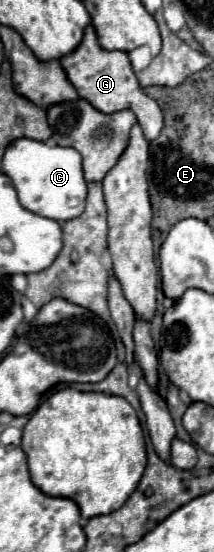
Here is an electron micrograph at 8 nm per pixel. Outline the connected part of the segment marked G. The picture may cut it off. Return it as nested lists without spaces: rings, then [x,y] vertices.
[[[88,25],[84,29],[84,37],[82,37],[80,45],[72,53],[64,55],[60,59],[60,63],[66,69],[66,75],[70,77],[78,95],[82,99],[90,101],[98,111],[114,113],[114,111],[130,109],[136,115],[136,119],[138,119],[138,123],[140,123],[148,141],[152,141],[160,135],[164,123],[162,123],[162,111],[160,111],[158,103],[142,91],[136,75],[132,73],[130,59],[124,51],[106,51],[98,45],[98,39],[96,39],[96,33],[94,33],[92,25]]]

